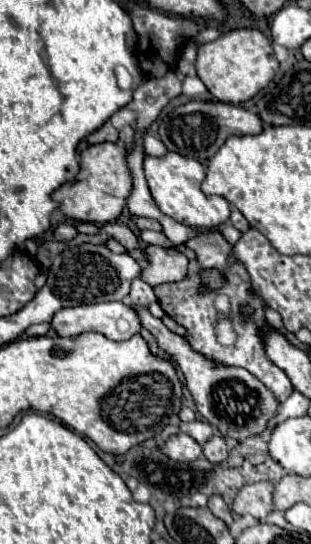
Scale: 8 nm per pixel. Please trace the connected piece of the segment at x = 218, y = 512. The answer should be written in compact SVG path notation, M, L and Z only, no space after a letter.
M218 495L218 497L210 497L210 501L208 501L208 509L218 517L218 519L222 519L228 527L230 527L230 523L232 523L232 513L230 513L230 509L228 509L228 505L224 503L224 499Z

